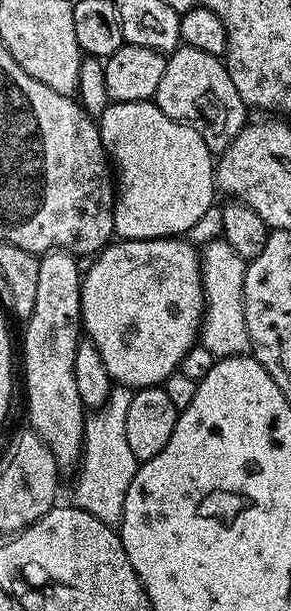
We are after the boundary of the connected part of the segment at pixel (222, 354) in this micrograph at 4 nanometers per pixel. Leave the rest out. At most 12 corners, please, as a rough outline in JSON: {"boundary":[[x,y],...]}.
{"boundary":[[228,241],[200,251],[201,346],[218,359],[250,351],[244,273]]}

